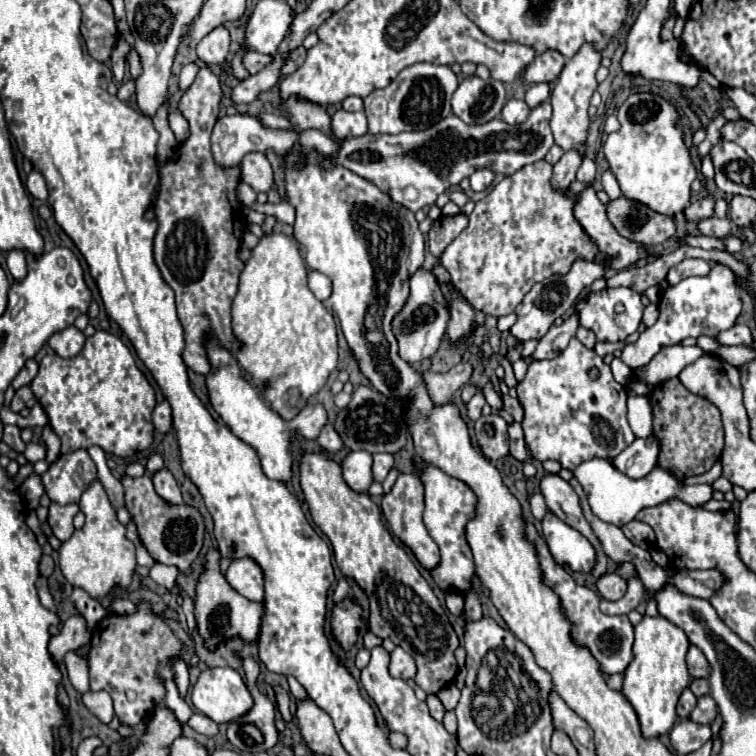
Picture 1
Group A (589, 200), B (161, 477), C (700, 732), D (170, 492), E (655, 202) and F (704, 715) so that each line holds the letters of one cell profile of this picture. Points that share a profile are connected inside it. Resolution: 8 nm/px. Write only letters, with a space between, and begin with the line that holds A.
A
B D
C
E
F

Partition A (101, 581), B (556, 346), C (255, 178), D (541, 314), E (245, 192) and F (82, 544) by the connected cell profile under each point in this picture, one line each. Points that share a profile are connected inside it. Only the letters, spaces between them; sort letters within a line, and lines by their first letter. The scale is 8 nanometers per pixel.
A F
B
C
D
E

